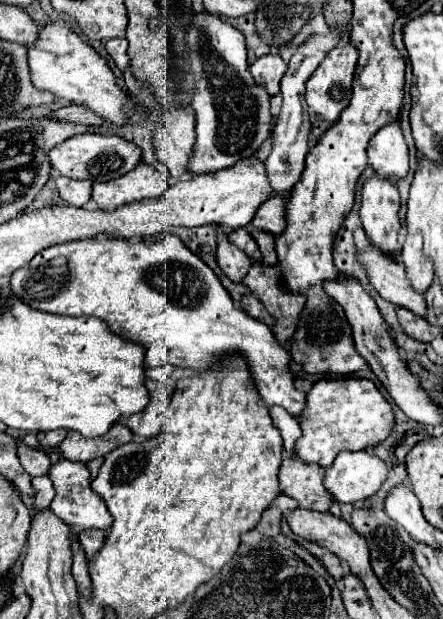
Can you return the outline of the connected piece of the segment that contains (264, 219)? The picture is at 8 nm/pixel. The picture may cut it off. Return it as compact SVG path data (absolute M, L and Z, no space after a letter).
M282 197L266 199L258 207L258 211L248 227L258 229L258 231L266 231L266 233L272 233L274 237L278 237L284 231L284 209L286 209L284 205L286 203Z

